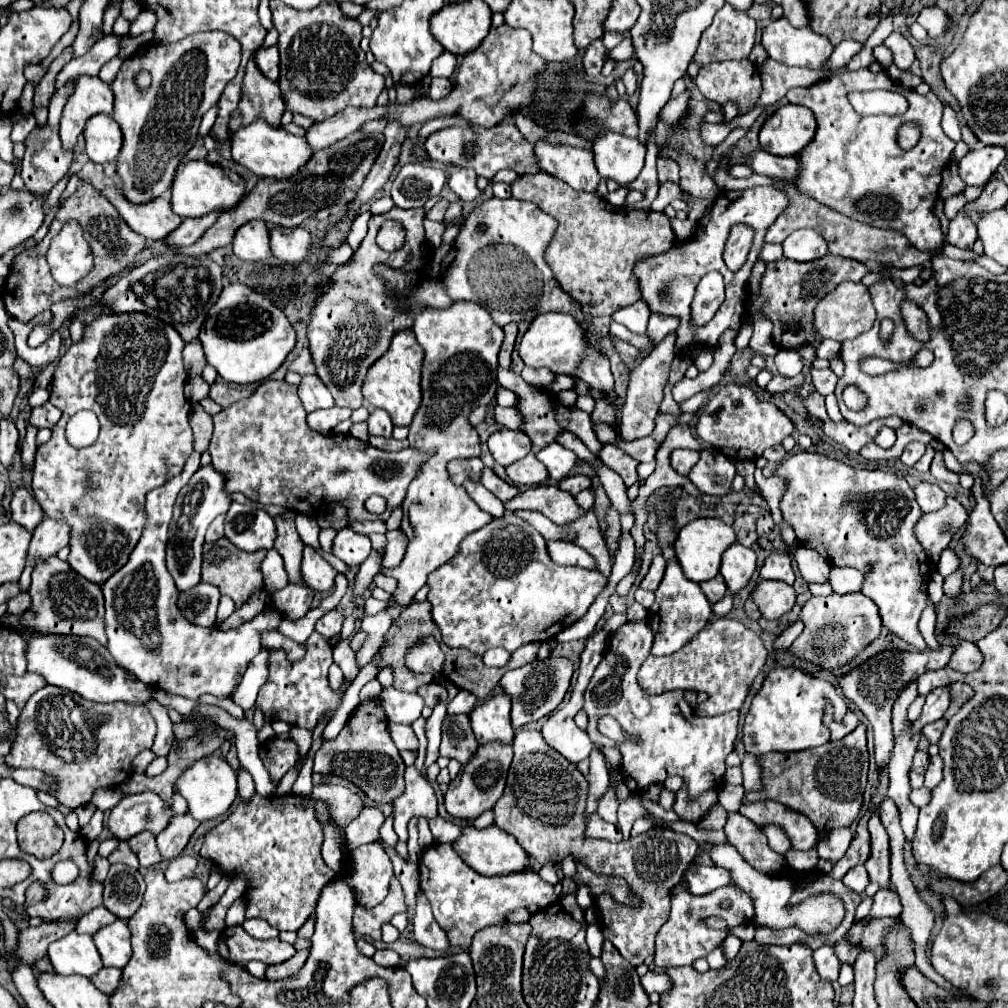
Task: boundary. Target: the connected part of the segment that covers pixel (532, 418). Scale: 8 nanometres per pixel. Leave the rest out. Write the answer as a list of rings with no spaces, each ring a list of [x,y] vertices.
[[[498,367],[498,383],[514,393],[520,395],[520,413],[524,415],[526,423],[520,427],[528,437],[532,439],[532,451],[540,451],[544,445],[552,443],[558,435],[560,425],[554,419],[552,407],[558,403],[556,397],[552,397],[546,389],[538,389],[534,385],[528,385],[520,375],[512,373],[510,369]]]

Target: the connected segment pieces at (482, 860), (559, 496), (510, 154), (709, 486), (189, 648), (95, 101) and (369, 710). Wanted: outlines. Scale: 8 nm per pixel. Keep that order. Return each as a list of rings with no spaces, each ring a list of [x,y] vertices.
[[[466,825],[462,829],[462,835],[452,843],[452,847],[458,849],[458,855],[466,865],[470,865],[474,871],[482,875],[506,875],[530,867],[526,851],[516,843],[516,839],[512,839],[512,835],[500,831],[496,825],[490,825],[486,829],[476,829],[474,825]]]
[[[556,483],[550,485],[538,485],[530,487],[528,491],[516,495],[506,505],[510,511],[516,509],[534,509],[544,513],[554,525],[564,527],[578,517],[582,517],[586,511],[576,503],[576,497],[568,491],[562,491]]]
[[[458,123],[432,133],[424,141],[424,149],[432,161],[440,161],[442,165],[470,167],[476,171],[476,175],[488,179],[492,179],[492,175],[500,169],[514,169],[518,175],[540,171],[540,161],[532,151],[534,147],[524,139],[514,123],[500,123],[500,127],[492,127],[488,131],[484,131],[484,127],[468,127],[468,123]]]
[[[700,455],[700,461],[690,469],[688,479],[704,495],[726,495],[730,493],[730,483],[734,475],[734,461],[726,455],[720,455],[720,459],[712,459],[712,455]]]
[[[192,453],[180,475],[146,495],[148,527],[144,529],[140,545],[136,545],[128,563],[102,585],[106,599],[104,623],[108,651],[116,665],[154,689],[164,689],[186,699],[198,699],[204,693],[228,697],[238,687],[248,661],[252,661],[260,651],[262,633],[276,631],[282,621],[282,615],[274,607],[266,607],[252,621],[230,631],[192,625],[180,615],[180,609],[176,607],[178,589],[166,569],[164,549],[172,505],[178,491],[188,483],[198,467],[200,453]]]
[[[78,75],[72,79],[74,91],[70,93],[60,123],[60,141],[64,149],[76,145],[76,137],[82,133],[84,123],[96,113],[112,113],[112,89],[100,77]]]
[[[382,699],[362,701],[346,721],[336,739],[324,741],[316,751],[314,773],[332,773],[348,779],[376,803],[392,803],[404,791],[404,761],[390,733]]]

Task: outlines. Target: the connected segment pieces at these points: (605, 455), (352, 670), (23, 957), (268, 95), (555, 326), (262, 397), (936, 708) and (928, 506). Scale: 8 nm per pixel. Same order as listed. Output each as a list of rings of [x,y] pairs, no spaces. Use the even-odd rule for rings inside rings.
[[[604,445],[602,451],[600,451],[600,457],[602,457],[604,465],[608,465],[610,469],[614,469],[616,473],[622,475],[622,479],[624,479],[624,483],[628,487],[636,481],[636,465],[638,465],[638,461],[634,461],[632,457],[622,453],[616,445]]]
[[[350,639],[348,641],[342,641],[334,647],[334,661],[340,665],[344,677],[350,677],[350,675],[356,675],[356,657],[354,657],[354,651],[350,649]]]
[[[66,921],[66,923],[42,923],[38,927],[28,927],[18,933],[16,941],[16,951],[12,955],[18,957],[18,961],[26,965],[34,965],[46,955],[46,949],[52,941],[68,935],[76,927],[76,921]]]
[[[250,59],[242,83],[242,99],[232,113],[230,129],[238,131],[256,119],[264,119],[272,127],[280,125],[284,113],[284,101],[280,99],[278,83],[272,83],[260,75],[254,59]]]
[[[544,313],[538,315],[528,331],[524,333],[520,341],[520,357],[526,363],[526,367],[546,367],[552,373],[562,373],[562,375],[576,375],[582,381],[586,381],[592,389],[608,397],[614,391],[614,377],[610,373],[610,363],[608,357],[596,353],[594,349],[586,347],[584,331],[574,323],[570,315],[564,313]]]
[[[272,379],[264,381],[250,397],[240,399],[228,409],[222,409],[212,419],[214,419],[214,433],[208,445],[208,453],[212,457],[214,469],[224,475],[226,491],[240,491],[248,499],[258,501],[262,505],[286,507],[294,513],[314,519],[334,513],[336,505],[346,507],[348,525],[352,525],[354,521],[388,519],[392,509],[404,501],[412,475],[416,475],[420,463],[428,459],[428,455],[412,449],[402,449],[398,453],[380,451],[370,443],[358,441],[348,433],[318,435],[306,425],[306,411],[296,395],[296,387],[288,385],[286,381],[272,381]],[[370,495],[380,495],[386,499],[386,511],[382,515],[370,515],[366,511],[364,503]]]
[[[938,687],[934,691],[930,691],[926,695],[926,703],[924,703],[924,709],[922,709],[922,715],[920,719],[916,721],[910,721],[910,731],[914,733],[920,733],[920,729],[926,725],[926,723],[932,723],[936,719],[940,719],[944,715],[944,711],[948,709],[948,703],[950,703],[950,693],[946,687]]]
[[[928,481],[920,483],[914,489],[914,493],[916,493],[916,501],[918,501],[918,505],[922,507],[924,513],[938,511],[938,509],[942,509],[946,505],[946,493],[934,483],[928,483]]]

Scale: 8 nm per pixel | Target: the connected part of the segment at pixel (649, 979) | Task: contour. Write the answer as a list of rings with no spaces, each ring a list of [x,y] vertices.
[[[648,971],[644,977],[642,977],[642,987],[644,991],[650,995],[650,993],[664,993],[668,991],[670,987],[670,979],[666,973],[660,973],[660,971]]]

